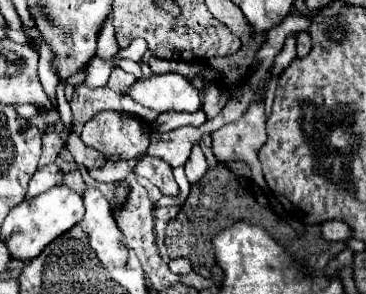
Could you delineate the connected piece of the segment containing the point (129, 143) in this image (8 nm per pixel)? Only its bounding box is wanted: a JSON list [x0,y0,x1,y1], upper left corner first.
[80,111,150,161]

